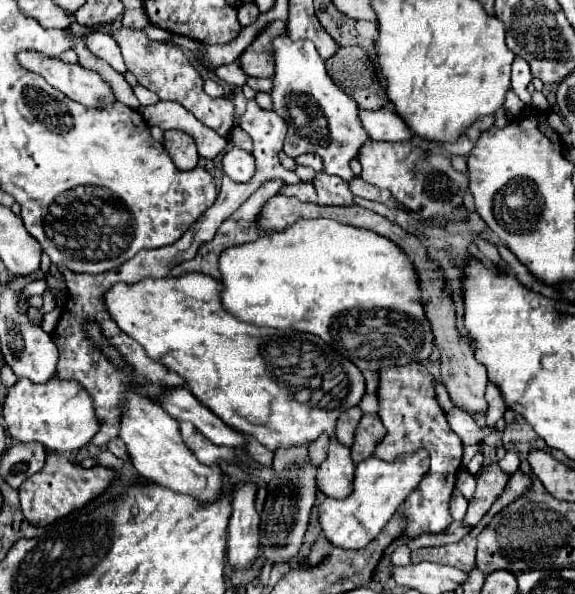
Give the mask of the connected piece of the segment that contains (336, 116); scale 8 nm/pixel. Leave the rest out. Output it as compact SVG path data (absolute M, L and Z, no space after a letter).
M286 33L272 39L274 49L274 77L272 77L272 105L274 111L286 121L288 133L284 153L298 157L304 153L318 153L324 161L328 175L338 175L346 181L354 177L350 159L356 157L362 143L368 139L358 121L358 105L340 87L332 83L324 69L324 59L318 55L310 39L292 41Z

